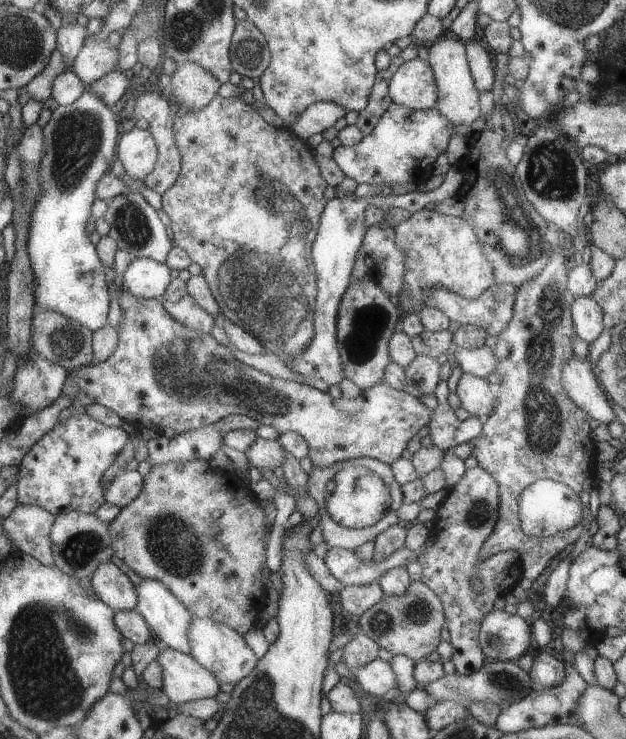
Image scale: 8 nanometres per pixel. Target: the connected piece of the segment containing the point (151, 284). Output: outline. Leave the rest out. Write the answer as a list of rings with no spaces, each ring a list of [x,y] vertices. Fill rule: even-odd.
[[[135,258],[118,279],[118,284],[142,299],[159,299],[165,294],[165,288],[171,284],[169,267],[150,258]]]

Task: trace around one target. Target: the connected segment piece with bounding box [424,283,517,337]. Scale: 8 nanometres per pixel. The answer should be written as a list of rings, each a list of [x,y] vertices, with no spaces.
[[[494,283],[484,292],[481,292],[475,299],[465,299],[457,294],[444,289],[436,289],[425,299],[424,304],[437,308],[451,322],[459,324],[459,327],[472,325],[480,327],[487,336],[500,335],[504,332],[512,320],[513,304],[517,290],[510,283]]]

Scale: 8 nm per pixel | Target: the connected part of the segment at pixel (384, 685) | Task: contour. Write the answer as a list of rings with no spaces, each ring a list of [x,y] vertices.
[[[374,659],[359,668],[355,676],[357,686],[375,697],[383,697],[388,690],[399,684],[390,664],[380,659]]]

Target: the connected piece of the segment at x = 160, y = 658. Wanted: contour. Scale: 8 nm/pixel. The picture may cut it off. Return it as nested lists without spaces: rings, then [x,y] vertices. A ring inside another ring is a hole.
[[[161,646],[155,660],[161,665],[161,690],[172,706],[214,697],[219,691],[215,676],[190,654]]]

